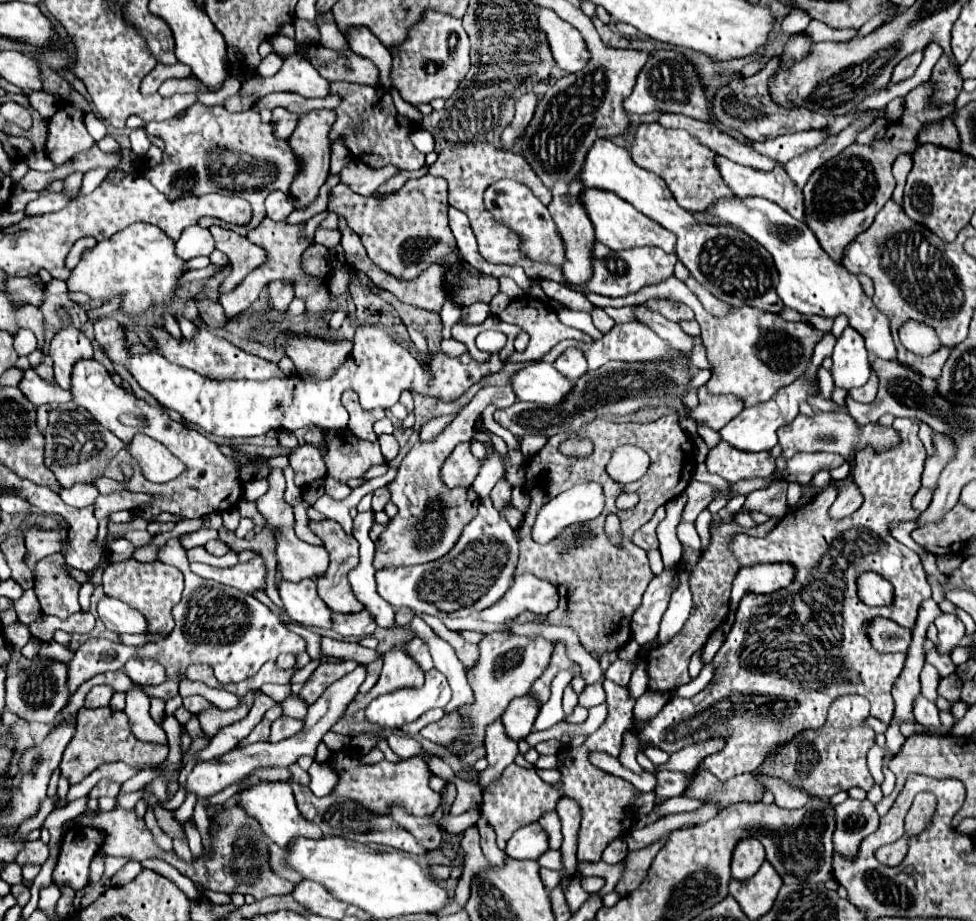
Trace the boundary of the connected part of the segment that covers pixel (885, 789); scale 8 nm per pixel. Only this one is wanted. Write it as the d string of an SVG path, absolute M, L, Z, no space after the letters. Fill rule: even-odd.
M886 756L883 760L883 773L884 773L884 781L881 784L881 789L884 796L890 795L895 786L895 775L889 771L888 762L891 760L893 756Z

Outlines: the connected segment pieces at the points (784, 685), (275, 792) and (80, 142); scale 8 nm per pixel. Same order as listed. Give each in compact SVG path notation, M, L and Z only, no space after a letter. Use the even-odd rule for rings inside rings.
M895 419L893 429L901 433L901 445L897 449L891 449L889 453L873 453L871 449L865 449L865 453L857 453L855 457L855 469L849 475L849 479L859 487L863 493L863 505L859 511L855 511L851 517L843 521L831 521L827 511L837 499L837 489L831 485L823 493L815 497L815 501L805 503L799 507L799 511L787 519L783 519L767 537L755 539L747 535L735 535L731 541L731 553L737 559L739 567L751 567L757 563L779 563L789 561L797 567L795 581L779 589L775 593L767 595L755 595L749 593L749 597L741 597L733 629L729 631L725 643L713 657L711 665L715 667L715 675L711 683L707 685L707 693L699 703L693 703L691 699L679 699L675 697L669 701L655 719L651 719L647 725L641 727L641 745L647 741L653 741L657 747L661 747L667 753L677 753L687 743L699 743L709 739L723 739L725 747L719 753L713 753L705 757L693 772L687 774L687 787L691 784L694 774L700 770L710 771L719 781L727 781L729 777L751 773L759 769L769 757L779 755L779 749L787 745L793 737L807 729L819 729L825 723L827 709L831 701L843 693L857 693L865 695L871 703L871 715L877 717L883 723L889 723L893 717L893 697L891 687L899 679L903 667L905 667L905 655L883 655L873 651L869 645L869 639L863 631L863 625L873 619L875 615L883 615L892 619L902 627L912 629L917 620L917 609L923 599L931 597L931 587L925 581L925 571L921 565L921 559L901 545L889 529L891 521L913 521L919 517L919 511L911 507L911 497L921 487L921 473L925 463L925 447L921 439L917 437L917 425L911 419ZM863 571L875 571L883 575L893 585L893 601L883 607L867 607L863 605L855 595L855 577ZM813 597L817 605L821 605L821 613L809 615L809 607L803 599ZM827 621L827 637L823 635L819 639L811 639L809 643L801 643L809 639L813 633L813 623ZM827 667L827 687L813 687L813 681L821 681L821 669ZM775 701L781 701L777 705L789 705L789 711L769 711L773 709Z
M257 781L237 793L237 805L249 817L257 819L259 825L263 827L265 837L269 841L277 843L279 847L285 847L285 841L289 837L293 837L293 833L301 833L303 837L323 837L323 833L317 825L311 825L309 821L305 821L301 817L297 805L295 805L293 793L291 793L291 785L287 781Z
M67 101L67 103L61 105L61 107L57 109L57 113L49 119L47 157L49 157L53 163L61 165L61 163L65 163L67 159L71 159L73 155L85 153L85 151L89 151L89 149L95 145L95 139L93 139L93 137L87 133L87 129L85 129L83 117L85 117L85 113L83 113L79 107L75 107L71 101Z

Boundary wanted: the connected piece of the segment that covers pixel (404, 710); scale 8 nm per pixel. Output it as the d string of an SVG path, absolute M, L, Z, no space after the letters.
M431 669L425 672L425 685L423 689L403 689L397 693L389 693L389 695L381 695L377 699L373 699L367 707L365 707L365 719L377 727L385 727L385 729L397 729L403 727L411 721L415 721L419 715L423 715L425 711L433 709L433 707L445 707L451 699L451 689L449 683L445 681L445 675L437 669Z

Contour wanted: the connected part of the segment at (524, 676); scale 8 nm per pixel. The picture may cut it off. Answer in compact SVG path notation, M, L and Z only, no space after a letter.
M487 633L479 641L479 659L477 663L467 669L467 681L473 689L475 701L469 705L459 707L461 723L463 729L459 737L451 743L451 755L461 755L467 749L475 749L483 745L485 739L485 729L491 725L495 719L501 717L501 713L507 709L511 699L527 695L529 685L543 673L545 665L549 663L553 643L547 639L529 639L529 637L517 637L517 635L507 635L507 633Z

